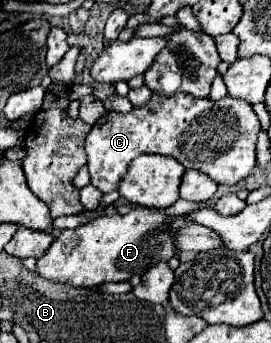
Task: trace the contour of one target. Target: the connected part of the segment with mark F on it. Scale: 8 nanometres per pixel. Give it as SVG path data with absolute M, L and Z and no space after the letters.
M131 210L127 216L119 216L119 214L115 214L115 216L101 216L101 218L95 218L93 222L89 222L89 224L85 224L85 226L79 226L79 228L75 228L75 230L61 230L61 232L57 234L57 242L53 242L53 246L45 252L45 256L41 256L41 258L37 260L35 274L41 276L41 278L47 278L47 280L53 280L53 282L61 282L61 284L73 286L73 288L95 288L95 286L99 286L99 284L103 284L103 282L125 282L125 280L129 280L129 278L135 276L135 274L143 274L153 262L169 260L169 258L173 256L175 246L173 246L173 242L171 242L171 238L169 238L169 230L161 230L161 222L165 222L165 218L169 218L169 216L165 216L163 212Z

